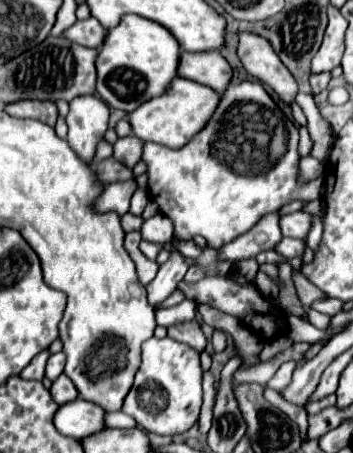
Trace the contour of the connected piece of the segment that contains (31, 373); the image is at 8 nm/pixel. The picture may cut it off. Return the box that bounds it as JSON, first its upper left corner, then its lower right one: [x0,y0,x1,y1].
[20,350,50,380]

